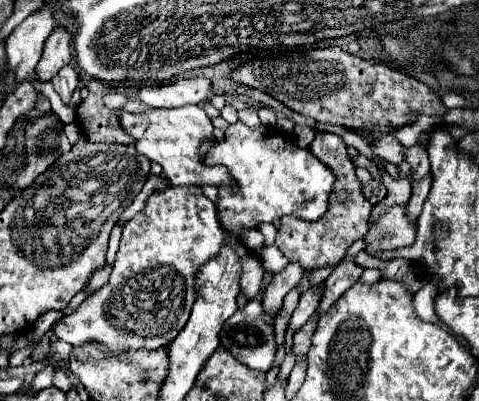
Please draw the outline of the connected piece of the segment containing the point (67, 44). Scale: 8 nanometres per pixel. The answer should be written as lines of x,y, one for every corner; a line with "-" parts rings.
55,29
45,41
45,51
37,63
37,79
41,83
51,81
61,67
71,61
71,35
65,29

